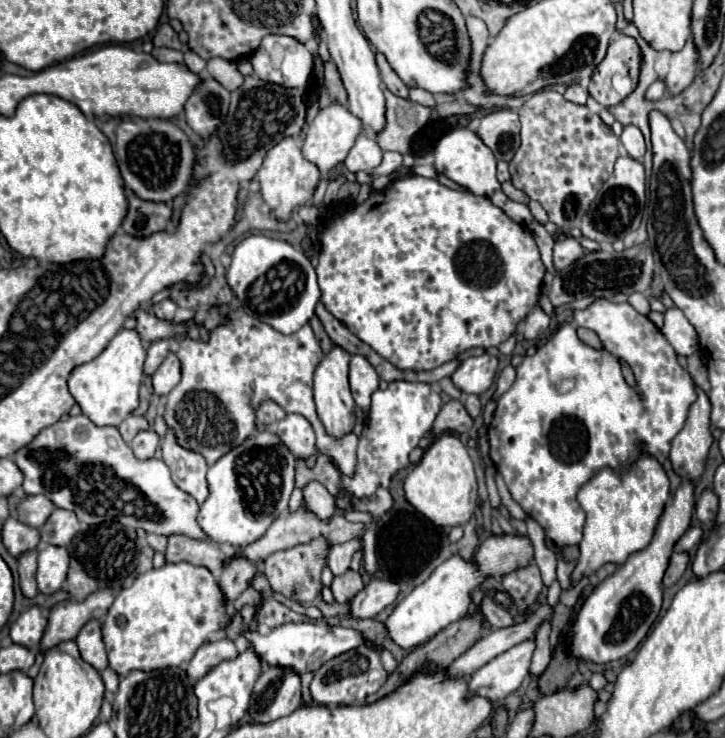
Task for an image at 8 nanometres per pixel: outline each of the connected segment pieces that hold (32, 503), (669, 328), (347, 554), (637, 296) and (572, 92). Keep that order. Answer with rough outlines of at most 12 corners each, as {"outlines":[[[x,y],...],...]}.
{"outlines":[[[27,496],[17,506],[17,520],[41,528],[55,506],[45,496]],[[669,308],[661,328],[681,356],[699,350],[699,338],[679,308]],[[361,538],[335,544],[329,568],[335,576],[345,574],[351,558],[361,550]],[[641,292],[629,296],[637,312],[651,312],[647,296]],[[571,84],[565,98],[575,104],[585,104],[589,96],[579,84]]]}

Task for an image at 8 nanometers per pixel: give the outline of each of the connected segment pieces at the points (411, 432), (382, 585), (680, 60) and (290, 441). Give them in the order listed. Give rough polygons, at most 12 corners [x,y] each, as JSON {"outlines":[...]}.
{"outlines":[[[423,382],[373,394],[357,472],[341,492],[371,496],[409,466],[441,396]],[[373,576],[351,600],[351,616],[373,618],[399,594],[399,582]],[[689,38],[671,56],[667,88],[679,94],[697,76],[697,46]],[[287,414],[269,432],[307,460],[315,450],[311,424],[299,414]]]}

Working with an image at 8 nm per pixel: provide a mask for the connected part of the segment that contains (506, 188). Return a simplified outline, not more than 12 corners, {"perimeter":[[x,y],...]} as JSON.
{"perimeter":[[503,182],[501,190],[513,202],[527,204],[525,192],[517,190],[511,182]]}

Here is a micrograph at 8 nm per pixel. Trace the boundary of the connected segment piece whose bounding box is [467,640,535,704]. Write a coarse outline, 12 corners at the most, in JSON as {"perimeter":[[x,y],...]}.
{"perimeter":[[525,640],[477,672],[467,698],[505,700],[529,674],[535,642]]}

